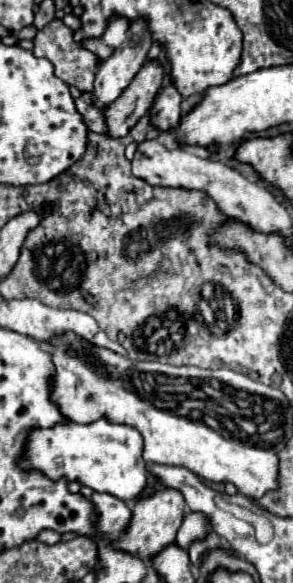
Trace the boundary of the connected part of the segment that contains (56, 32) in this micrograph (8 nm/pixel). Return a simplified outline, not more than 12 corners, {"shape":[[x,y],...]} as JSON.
{"shape":[[53,20],[37,36],[33,54],[81,92],[93,90],[97,60]]}

